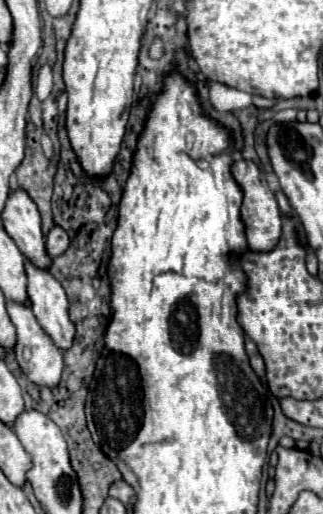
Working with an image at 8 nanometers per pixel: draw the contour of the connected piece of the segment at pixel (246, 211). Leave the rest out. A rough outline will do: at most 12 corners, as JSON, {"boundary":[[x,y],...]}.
{"boundary":[[237,161],[233,177],[245,197],[241,219],[251,251],[281,237],[275,195],[253,161]]}

